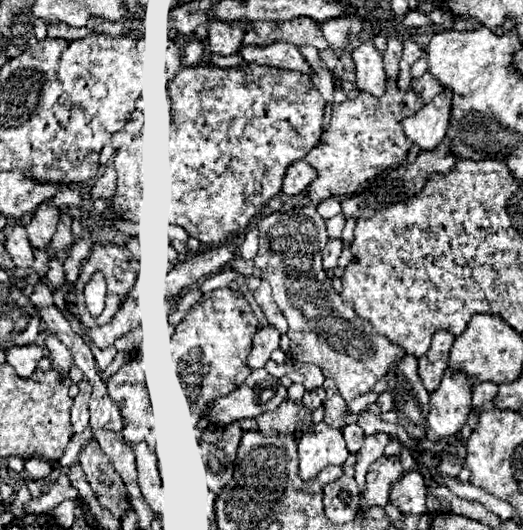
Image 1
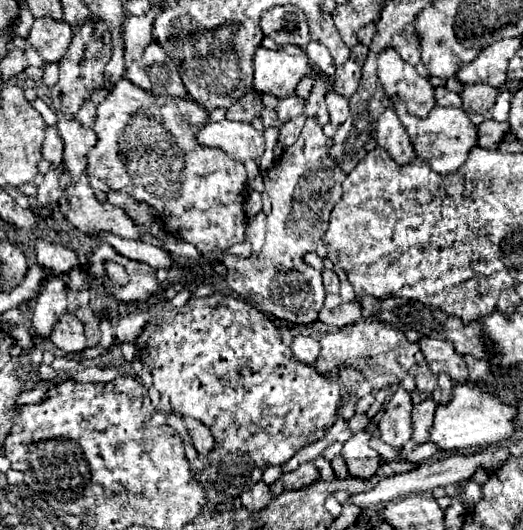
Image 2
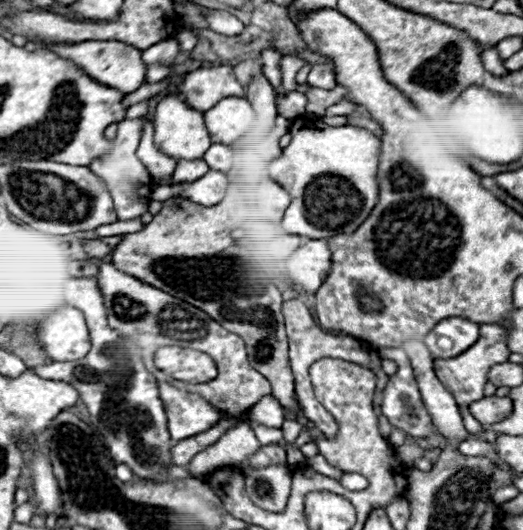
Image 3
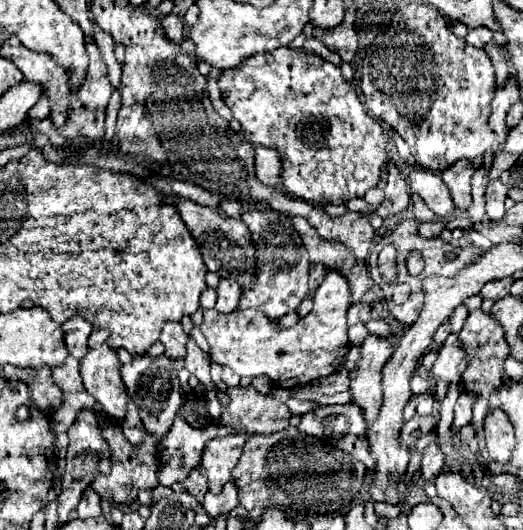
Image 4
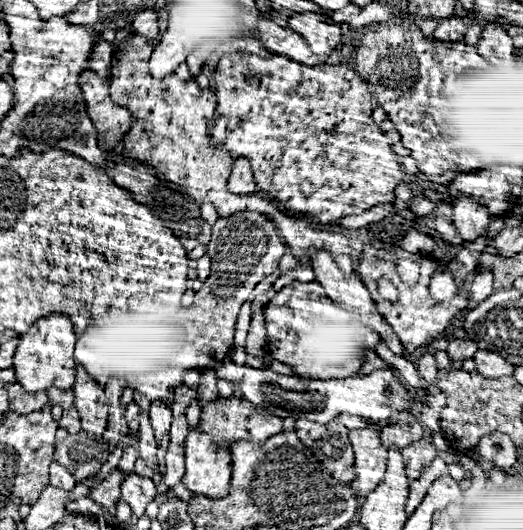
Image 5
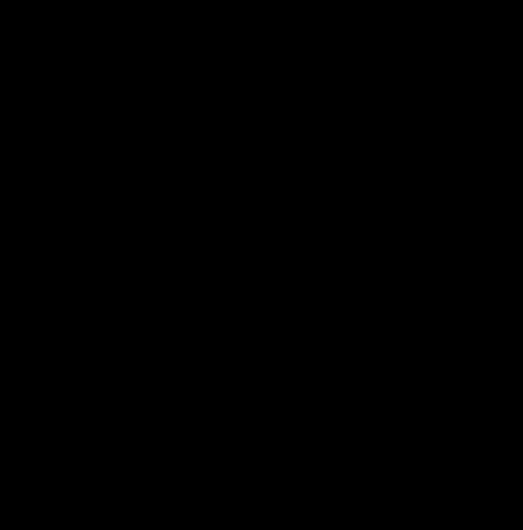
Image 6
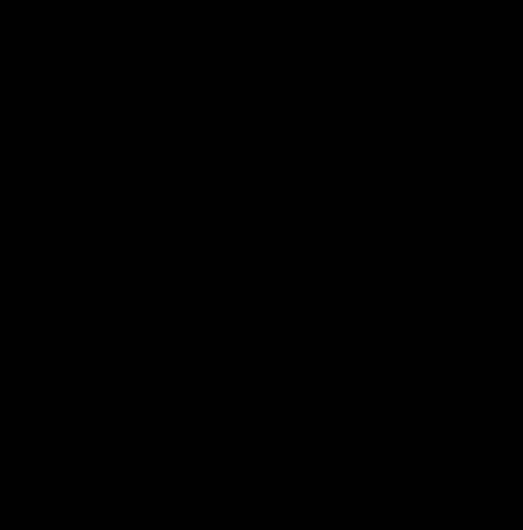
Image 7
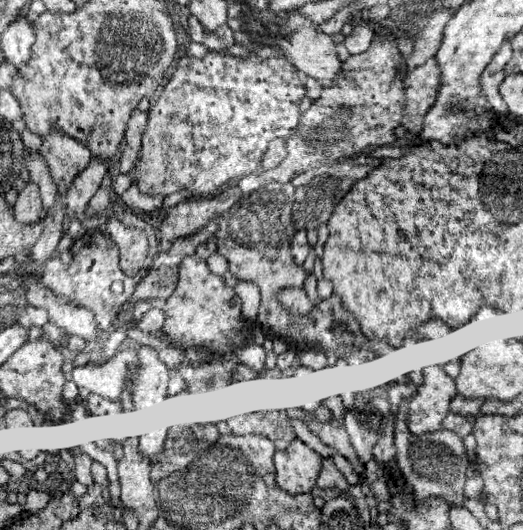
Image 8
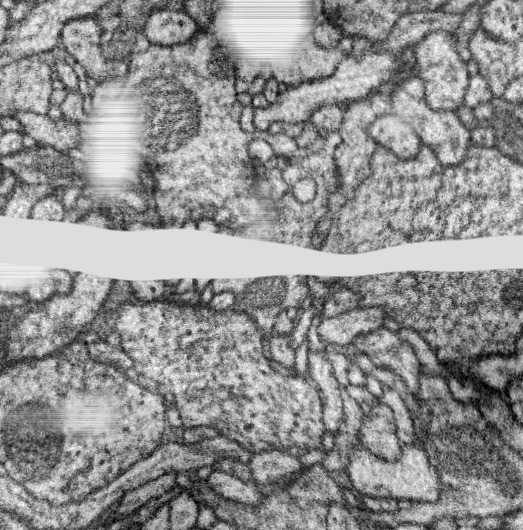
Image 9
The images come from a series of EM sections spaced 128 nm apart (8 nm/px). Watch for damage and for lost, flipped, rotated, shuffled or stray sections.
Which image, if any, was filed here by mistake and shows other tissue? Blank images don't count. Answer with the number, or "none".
3

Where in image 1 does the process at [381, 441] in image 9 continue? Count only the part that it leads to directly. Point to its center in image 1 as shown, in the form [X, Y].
[370, 77]

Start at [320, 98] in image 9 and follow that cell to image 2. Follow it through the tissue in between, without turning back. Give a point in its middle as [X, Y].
[239, 141]

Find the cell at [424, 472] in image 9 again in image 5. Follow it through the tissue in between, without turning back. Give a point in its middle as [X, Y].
[50, 57]

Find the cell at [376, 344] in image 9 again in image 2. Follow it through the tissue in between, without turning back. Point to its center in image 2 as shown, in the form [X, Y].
[439, 354]

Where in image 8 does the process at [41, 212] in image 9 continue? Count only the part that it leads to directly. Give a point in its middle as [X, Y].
[27, 209]

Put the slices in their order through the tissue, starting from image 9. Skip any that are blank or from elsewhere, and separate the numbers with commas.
9, 2, 1, 5, 8, 4

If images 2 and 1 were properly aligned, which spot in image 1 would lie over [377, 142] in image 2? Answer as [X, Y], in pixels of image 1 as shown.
[415, 361]

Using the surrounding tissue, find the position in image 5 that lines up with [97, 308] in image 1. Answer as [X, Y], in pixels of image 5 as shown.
[405, 315]

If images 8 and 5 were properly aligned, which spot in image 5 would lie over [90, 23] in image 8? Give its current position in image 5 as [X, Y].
[432, 54]

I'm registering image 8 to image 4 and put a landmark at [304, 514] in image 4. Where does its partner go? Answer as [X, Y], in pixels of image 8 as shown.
[206, 521]

